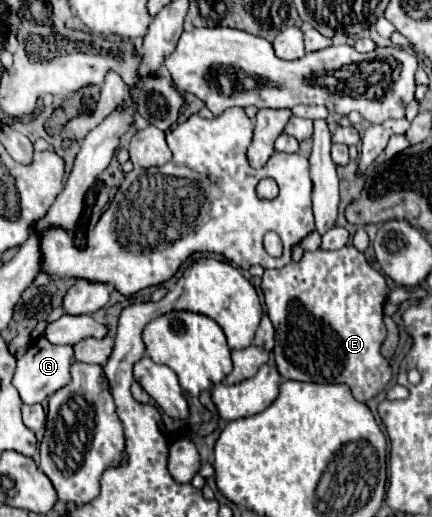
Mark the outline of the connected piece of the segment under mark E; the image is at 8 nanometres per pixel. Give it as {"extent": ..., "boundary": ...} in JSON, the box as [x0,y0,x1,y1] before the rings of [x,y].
{"extent":[261,246,393,402],"boundary":[[[345,246],[335,252],[321,248],[315,252],[305,252],[301,262],[289,262],[279,270],[265,270],[261,288],[265,306],[269,308],[267,316],[271,318],[277,334],[273,354],[283,380],[347,384],[359,402],[367,402],[387,388],[393,372],[389,362],[381,356],[381,344],[387,336],[383,306],[389,296],[389,286],[383,274],[369,266],[363,252],[355,246]]]}

